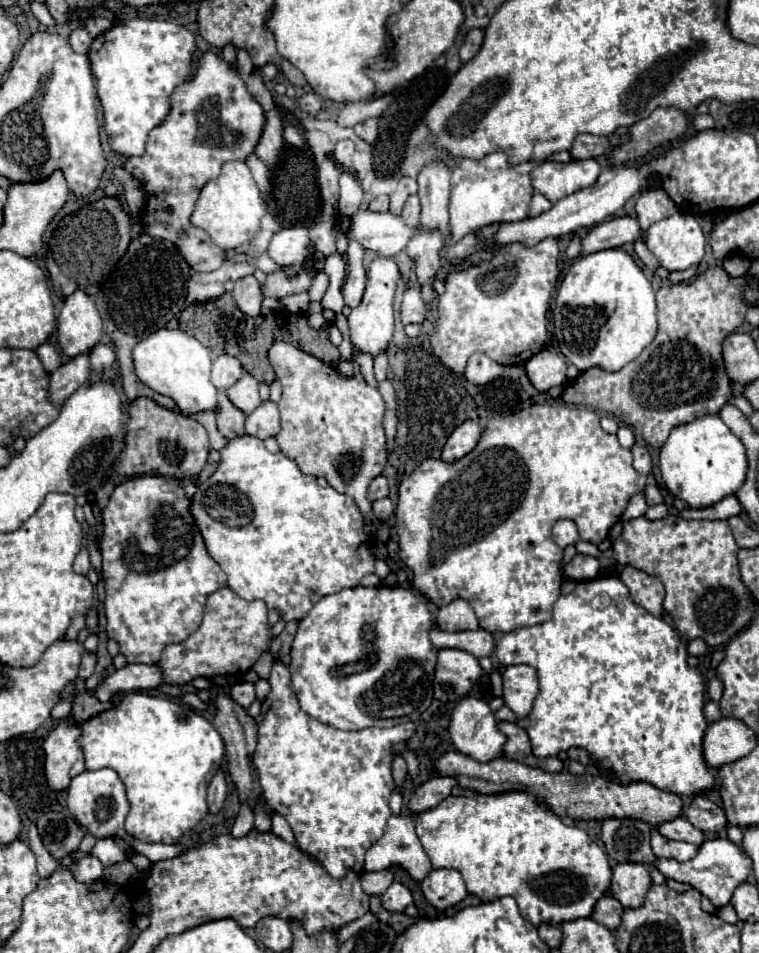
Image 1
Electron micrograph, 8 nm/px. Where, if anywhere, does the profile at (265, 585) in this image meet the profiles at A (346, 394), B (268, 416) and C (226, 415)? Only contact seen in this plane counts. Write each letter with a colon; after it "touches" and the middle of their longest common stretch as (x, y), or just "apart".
A: touches (356, 506)
B: touches (255, 436)
C: touches (236, 437)

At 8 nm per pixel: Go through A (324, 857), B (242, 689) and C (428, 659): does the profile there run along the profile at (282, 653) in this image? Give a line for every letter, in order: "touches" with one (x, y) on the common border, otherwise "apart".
A: touches (282, 663)
B: apart
C: touches (292, 643)

